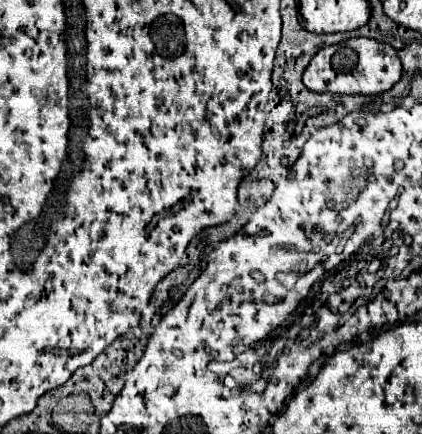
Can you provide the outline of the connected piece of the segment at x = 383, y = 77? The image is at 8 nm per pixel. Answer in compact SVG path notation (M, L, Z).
M348 39L320 49L304 71L304 85L314 93L334 95L378 95L388 91L402 75L396 49L376 39Z

